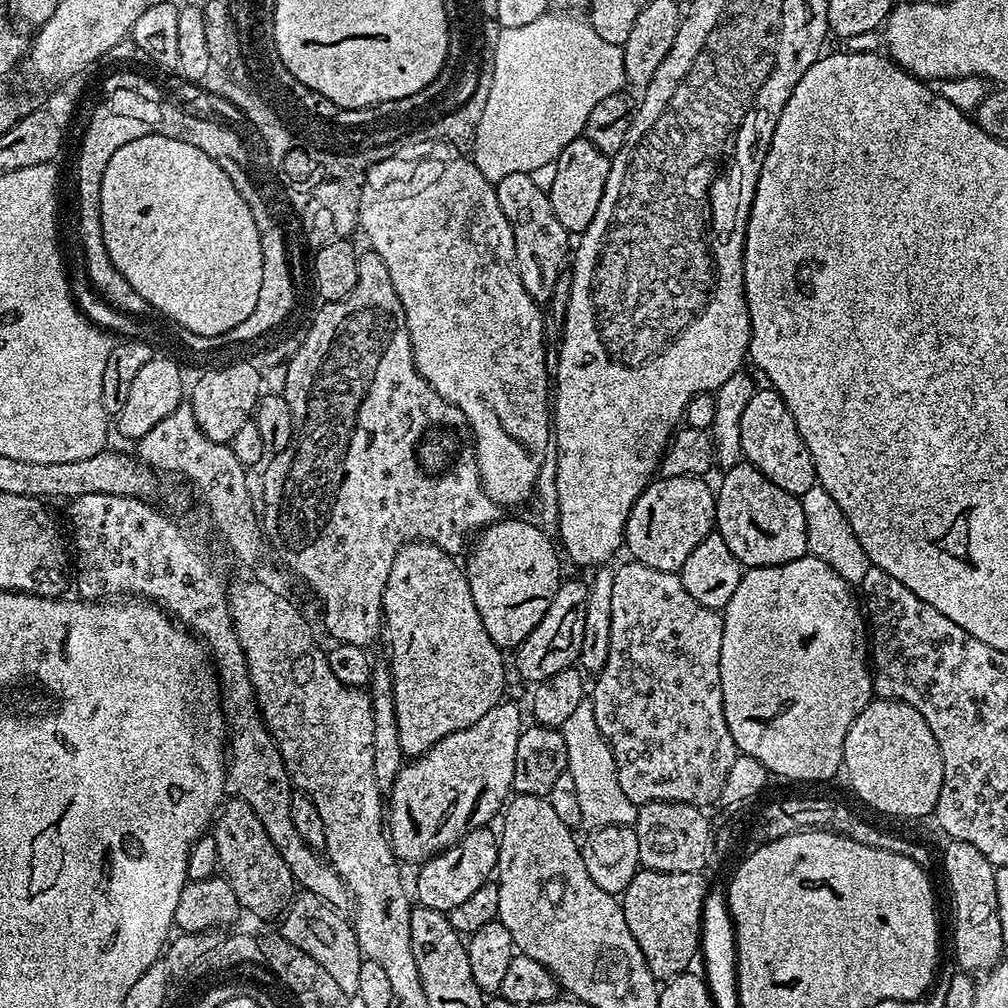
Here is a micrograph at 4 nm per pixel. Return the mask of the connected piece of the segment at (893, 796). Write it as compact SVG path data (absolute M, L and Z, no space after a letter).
M874 698L854 718L844 743L843 771L848 771L848 780L856 791L856 796L864 804L869 804L876 812L885 812L888 816L928 816L936 810L938 794L942 794L942 754L938 750L938 742L934 742L934 734L930 734L930 726L926 726L926 718L914 710L914 706L906 706L897 700Z

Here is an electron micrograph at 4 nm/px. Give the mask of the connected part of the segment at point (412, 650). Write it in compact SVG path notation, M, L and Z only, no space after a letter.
M414 540L396 551L384 587L382 624L392 643L394 710L398 714L398 742L405 757L421 756L434 742L466 726L474 726L486 710L501 703L504 692L505 653L486 634L478 606L470 598L468 579L457 557L427 540Z

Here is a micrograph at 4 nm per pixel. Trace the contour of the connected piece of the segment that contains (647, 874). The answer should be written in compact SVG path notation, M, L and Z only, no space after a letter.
M644 868L634 874L622 893L626 926L630 926L630 934L634 934L634 942L638 942L638 950L642 950L642 958L646 958L646 966L650 966L657 981L667 982L689 971L693 967L692 959L696 960L701 951L700 923L704 900L710 889L704 878L699 872L655 872Z

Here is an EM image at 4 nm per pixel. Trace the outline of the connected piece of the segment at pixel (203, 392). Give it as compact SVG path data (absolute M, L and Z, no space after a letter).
M228 364L225 368L212 368L197 378L196 385L190 388L190 403L202 434L210 438L210 442L231 445L239 427L253 419L261 395L260 368L252 364Z

